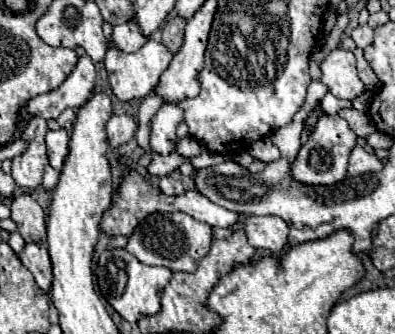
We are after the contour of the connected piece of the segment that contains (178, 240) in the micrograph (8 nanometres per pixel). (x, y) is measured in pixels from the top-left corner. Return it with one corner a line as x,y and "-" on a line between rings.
155,212
155,214
149,214
147,218
143,218
143,222
139,222
139,226
133,230
125,250
131,252
139,262
149,264
149,266
165,266
171,272
179,272
179,270
195,272
197,264
211,248
211,240
213,240
211,226
197,222
189,214
185,214
185,212
173,212
173,214

